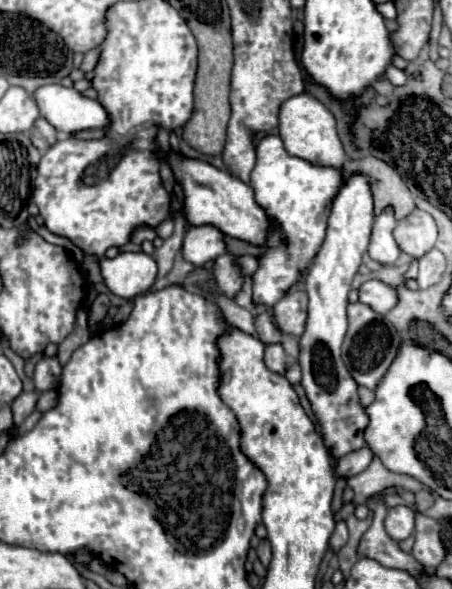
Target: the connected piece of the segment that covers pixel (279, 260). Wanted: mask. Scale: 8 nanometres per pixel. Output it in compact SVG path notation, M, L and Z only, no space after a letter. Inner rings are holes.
M264 136L256 146L256 166L250 186L254 188L258 206L266 212L272 228L266 234L266 250L256 260L258 268L252 274L254 302L274 306L294 284L302 280L304 270L312 264L324 234L332 202L340 190L342 176L334 168L310 164L294 158L284 150L280 136Z

